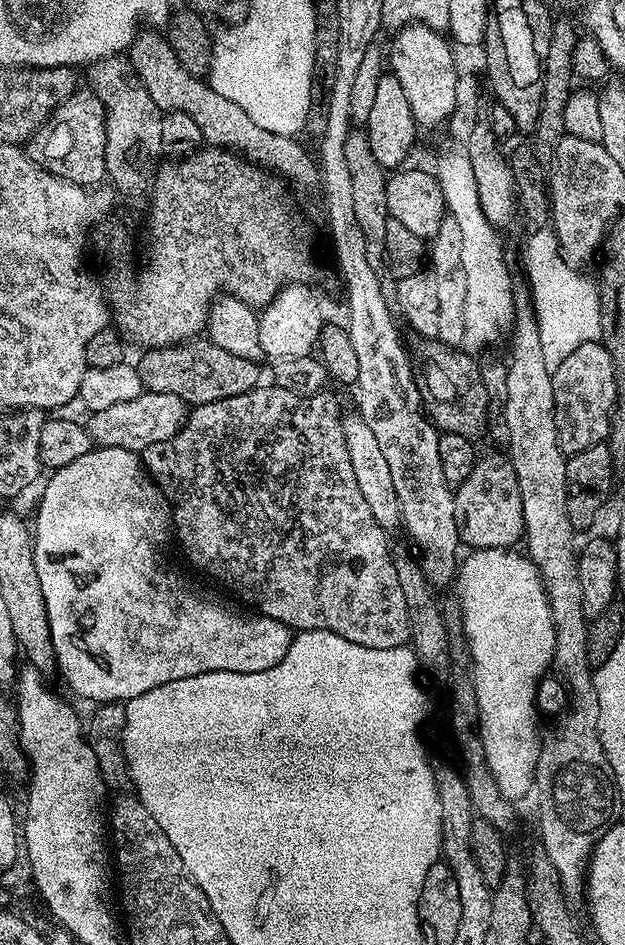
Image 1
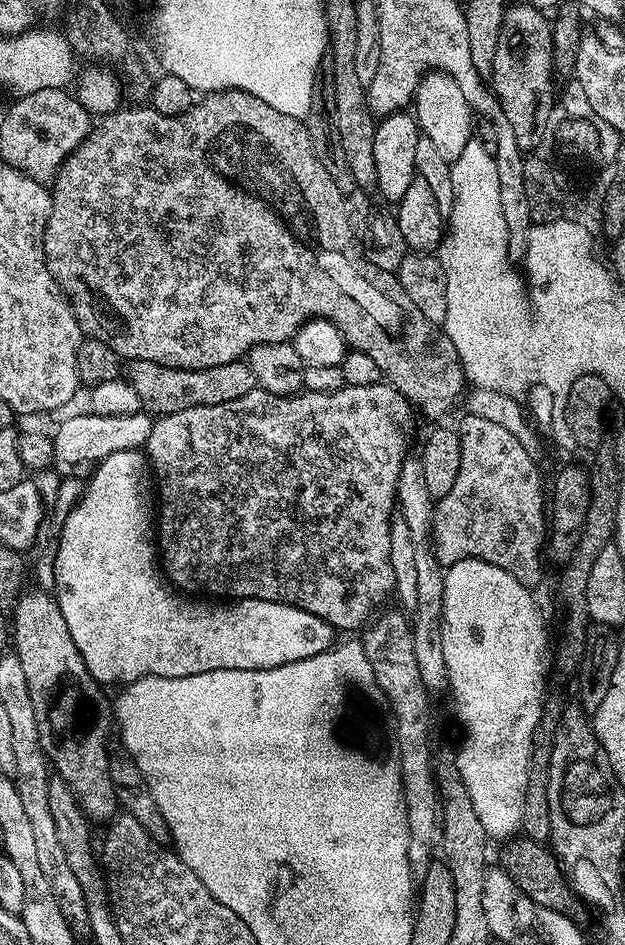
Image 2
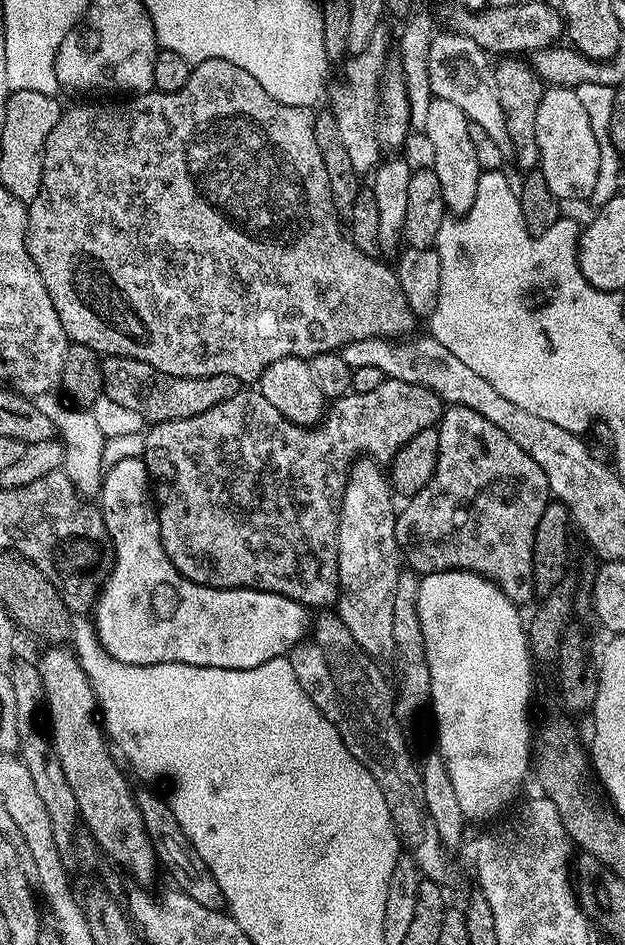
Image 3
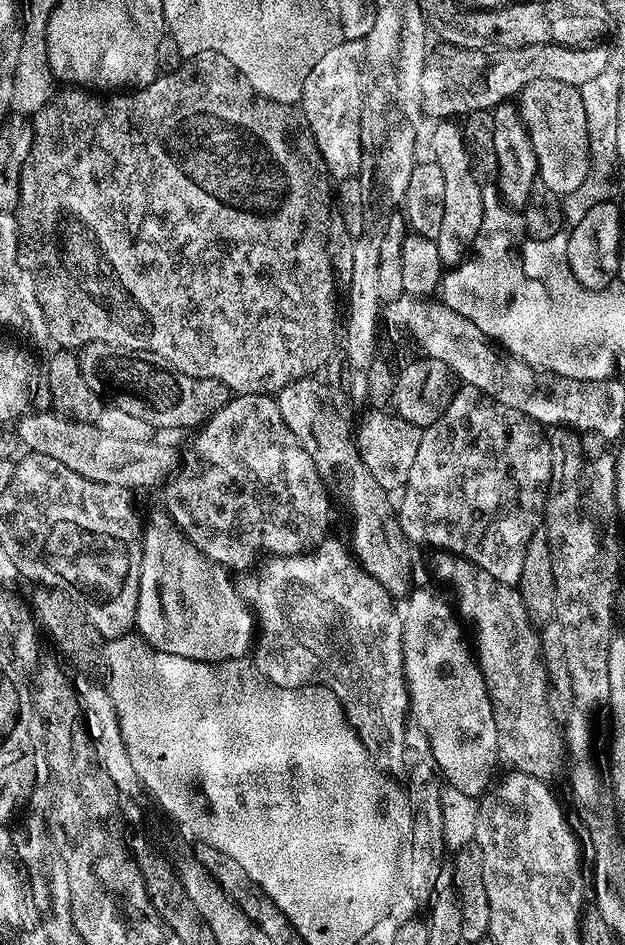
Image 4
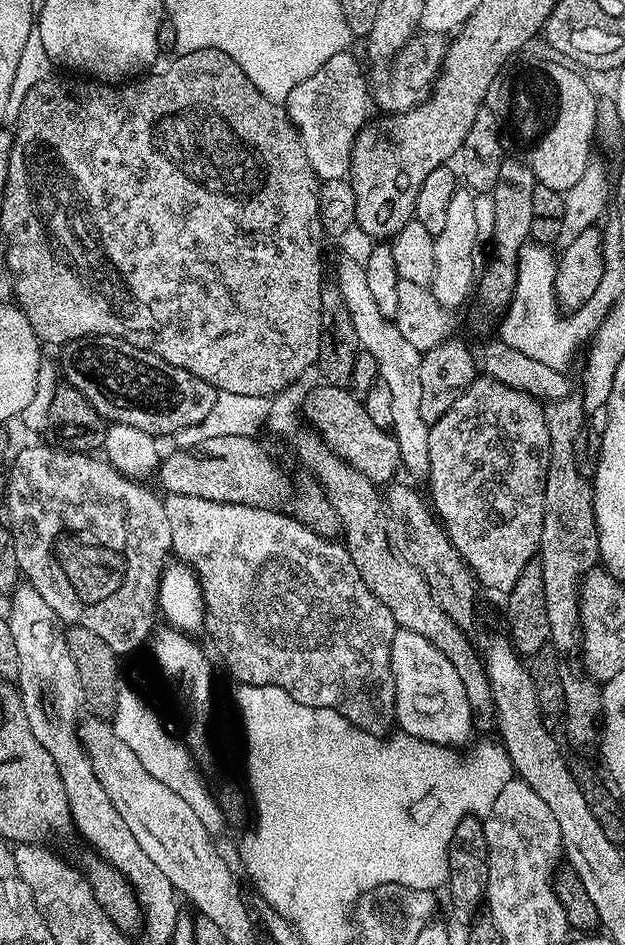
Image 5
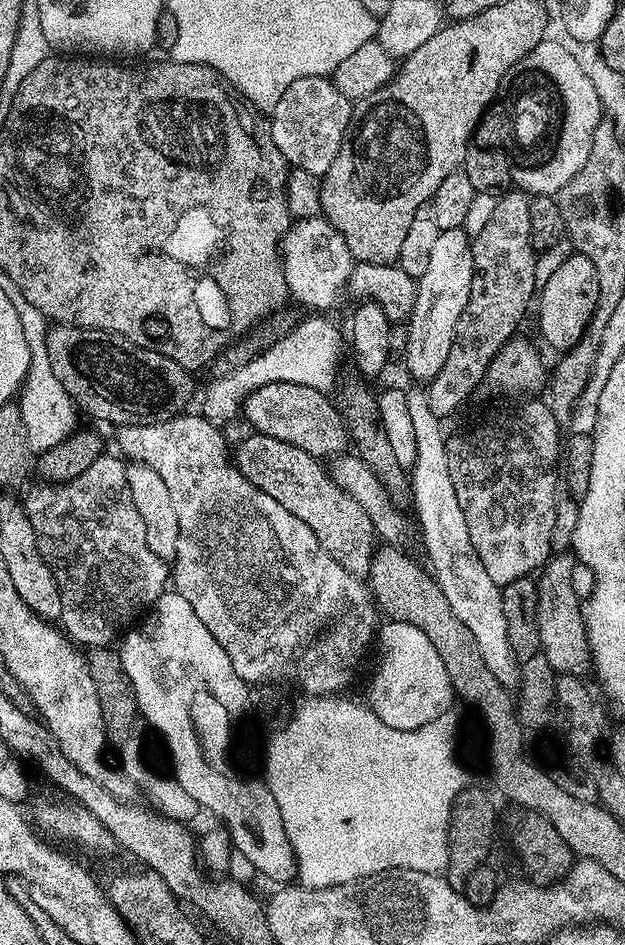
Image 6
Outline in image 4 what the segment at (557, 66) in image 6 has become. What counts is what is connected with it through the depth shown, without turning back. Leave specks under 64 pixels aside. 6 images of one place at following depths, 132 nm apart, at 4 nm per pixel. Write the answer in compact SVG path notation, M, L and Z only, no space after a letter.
M544 79L537 92L521 93L518 107L538 158L539 181L562 198L578 190L589 174L589 130L579 87Z

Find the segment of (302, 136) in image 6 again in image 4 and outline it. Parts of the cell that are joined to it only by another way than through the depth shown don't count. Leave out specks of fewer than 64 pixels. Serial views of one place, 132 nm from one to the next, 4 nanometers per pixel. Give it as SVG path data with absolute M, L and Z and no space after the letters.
M341 39L340 43L310 70L310 74L304 83L304 89L298 101L298 107L303 112L310 130L314 134L314 142L324 159L324 167L327 168L329 177L337 181L350 180L360 175L360 163L362 162L362 98L364 97L364 59L366 58L366 46L362 40Z

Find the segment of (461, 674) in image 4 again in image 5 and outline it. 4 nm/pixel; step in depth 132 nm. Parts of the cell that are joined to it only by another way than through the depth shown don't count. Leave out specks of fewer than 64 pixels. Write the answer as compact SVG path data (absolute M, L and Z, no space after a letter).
M400 630L392 643L390 662L396 687L396 724L399 731L431 744L457 746L466 743L472 736L474 717L462 678L458 678L458 670L454 670L450 658L422 638L422 634Z

